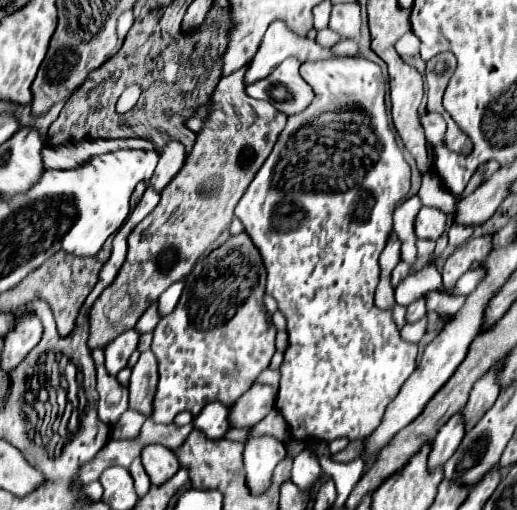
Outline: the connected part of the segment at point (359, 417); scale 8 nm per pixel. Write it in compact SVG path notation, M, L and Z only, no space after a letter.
M333 56L327 60L315 60L315 62L303 62L301 64L301 78L313 88L315 98L313 102L299 114L293 114L287 118L287 126L277 138L277 144L261 170L257 172L255 180L239 200L235 208L235 216L243 222L245 232L251 236L253 244L263 252L263 260L267 264L267 294L273 296L279 304L279 310L287 318L287 334L289 334L289 346L285 350L285 360L281 366L281 386L279 396L275 402L275 408L281 412L285 422L291 428L291 438L295 440L307 440L317 438L323 442L331 442L335 438L347 436L349 440L363 440L369 436L381 422L381 416L387 408L387 404L397 396L403 382L409 378L409 374L417 368L417 344L403 342L399 338L399 330L395 322L391 320L391 312L379 310L373 304L373 294L379 282L379 254L385 248L385 242L389 238L389 232L393 228L393 210L397 204L407 196L411 188L411 168L403 158L403 152L399 150L395 142L395 134L389 128L389 120L385 118L385 80L381 74L381 68L361 56Z

